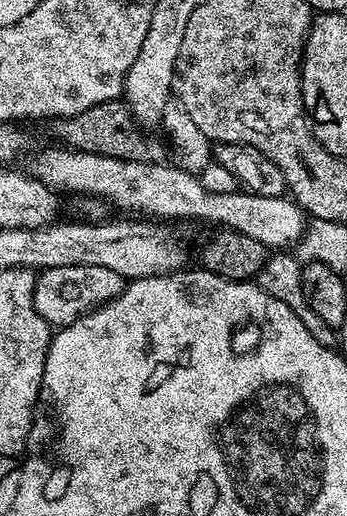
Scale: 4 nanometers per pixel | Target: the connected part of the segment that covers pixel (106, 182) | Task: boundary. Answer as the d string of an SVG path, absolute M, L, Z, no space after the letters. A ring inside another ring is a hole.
M67 147L55 148L44 149L40 154L37 152L31 158L30 168L31 176L53 191L104 197L124 209L138 211L140 213L137 214L154 219L175 221L176 218L188 217L218 223L217 226L247 235L269 249L286 249L297 244L307 228L304 210L287 196L260 196L242 189L232 193L210 193L204 189L197 174L177 165L120 160Z

